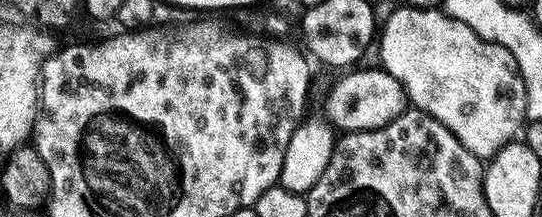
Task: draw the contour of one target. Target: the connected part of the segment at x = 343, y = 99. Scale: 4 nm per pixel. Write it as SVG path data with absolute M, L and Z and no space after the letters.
M380 67L361 68L354 68L341 75L346 77L341 77L334 83L333 90L325 101L325 113L329 116L327 121L334 130L358 133L364 129L378 129L394 121L407 108L405 88L399 79Z

